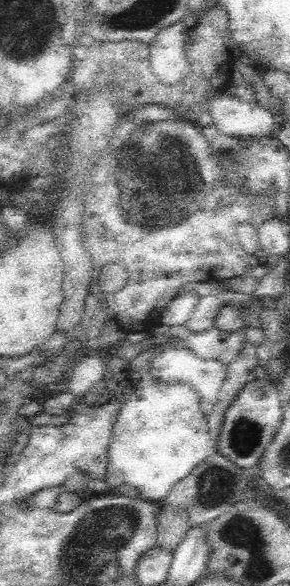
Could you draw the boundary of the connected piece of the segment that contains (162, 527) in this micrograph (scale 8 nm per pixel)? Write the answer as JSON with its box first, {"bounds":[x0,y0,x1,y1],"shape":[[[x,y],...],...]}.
{"bounds":[156,509,190,552],"shape":[[[165,509],[158,512],[156,546],[173,552],[185,540],[190,526],[185,509]]]}

